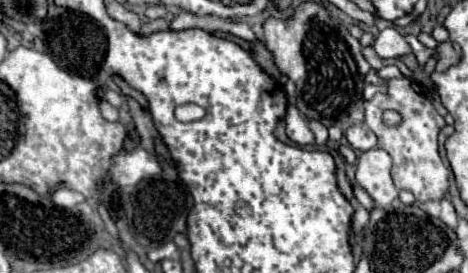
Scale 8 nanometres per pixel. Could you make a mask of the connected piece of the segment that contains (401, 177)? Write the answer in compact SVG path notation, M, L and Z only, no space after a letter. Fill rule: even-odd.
M390 78L386 80L388 92L374 94L366 100L364 106L364 124L378 136L378 148L386 150L394 164L392 164L392 180L398 190L410 190L416 202L440 200L448 190L448 170L438 154L438 132L446 124L444 118L434 110L428 90L414 82L412 78ZM384 110L398 110L404 116L402 126L384 126L382 112Z

